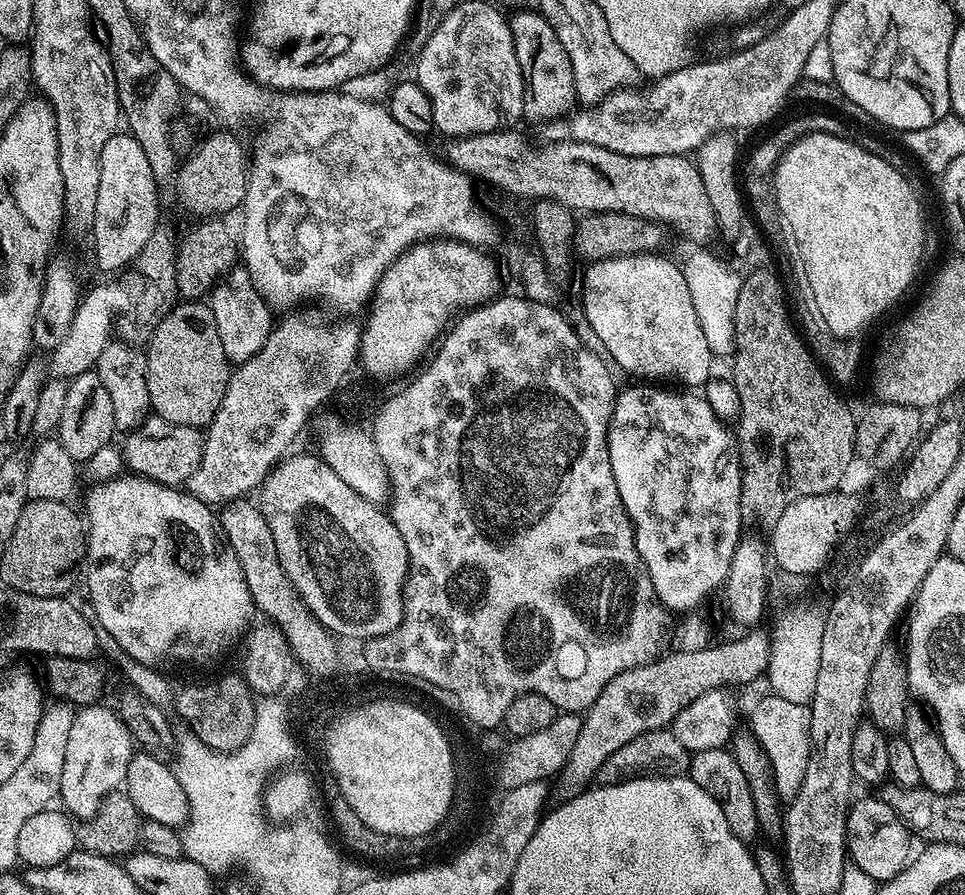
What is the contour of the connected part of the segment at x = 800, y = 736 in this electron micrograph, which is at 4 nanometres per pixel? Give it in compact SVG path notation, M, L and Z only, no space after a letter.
M765 694L752 708L752 724L750 731L756 735L762 750L770 758L770 766L774 770L774 786L781 801L791 802L802 786L802 778L806 774L806 762L810 758L810 714L807 704L789 702L786 698L778 698Z

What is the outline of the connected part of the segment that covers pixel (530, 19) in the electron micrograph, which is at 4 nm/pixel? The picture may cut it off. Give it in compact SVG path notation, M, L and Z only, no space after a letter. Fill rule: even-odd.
M536 10L517 11L508 25L524 79L523 119L556 120L559 116L567 117L577 107L578 101L571 60L562 48L562 42L558 42L558 34L554 34L554 26L550 26L550 22L546 22L546 18Z

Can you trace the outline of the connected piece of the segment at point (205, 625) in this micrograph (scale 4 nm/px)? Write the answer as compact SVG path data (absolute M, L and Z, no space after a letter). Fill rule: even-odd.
M121 474L115 479L93 483L92 486L88 497L84 500L84 508L82 507L83 515L86 517L88 600L92 603L91 615L95 623L101 629L104 627L106 635L114 642L118 642L120 649L130 658L134 658L139 664L149 666L161 666L160 664L166 663L167 660L177 660L180 664L208 664L211 660L218 659L223 652L230 651L236 643L239 645L252 624L250 622L254 605L250 590L244 581L242 566L232 547L225 541L213 509L187 490L181 490L170 484L159 484L154 480L148 480L145 476L135 474Z

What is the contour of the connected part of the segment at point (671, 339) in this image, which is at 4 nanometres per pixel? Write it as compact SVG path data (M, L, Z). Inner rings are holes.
M627 254L603 257L593 261L594 264L587 270L582 282L584 314L595 336L606 348L605 353L610 358L612 356L622 369L646 378L648 380L645 381L648 382L677 380L680 383L677 385L696 390L707 384L713 375L714 353L710 350L706 336L700 329L694 302L690 298L690 286L686 286L683 267L677 261L675 264L664 256L656 255Z

